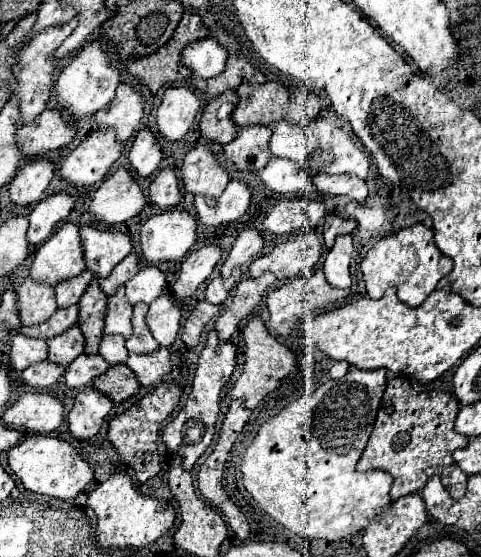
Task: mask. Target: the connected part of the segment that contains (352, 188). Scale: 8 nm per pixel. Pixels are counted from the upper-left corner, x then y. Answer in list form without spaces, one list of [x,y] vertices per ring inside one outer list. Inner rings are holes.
[[[317,175],[313,177],[317,191],[322,195],[345,195],[363,204],[369,190],[365,180],[355,175]]]

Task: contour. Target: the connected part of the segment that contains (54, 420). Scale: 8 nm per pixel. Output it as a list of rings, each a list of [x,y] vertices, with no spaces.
[[[23,393],[5,413],[3,423],[27,433],[51,433],[63,421],[63,405],[47,393]]]

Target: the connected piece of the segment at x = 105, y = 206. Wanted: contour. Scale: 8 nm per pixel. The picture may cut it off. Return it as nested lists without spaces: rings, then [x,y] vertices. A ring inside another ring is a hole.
[[[119,167],[95,191],[89,213],[97,225],[111,227],[135,217],[143,205],[145,197],[139,183],[131,171]]]

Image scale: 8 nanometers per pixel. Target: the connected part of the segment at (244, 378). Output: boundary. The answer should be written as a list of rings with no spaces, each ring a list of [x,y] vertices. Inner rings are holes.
[[[253,317],[247,327],[243,329],[243,341],[245,341],[245,369],[235,381],[229,397],[231,399],[243,399],[247,409],[253,409],[269,391],[279,387],[279,381],[287,377],[293,369],[297,369],[297,361],[293,359],[291,351],[281,345],[273,335],[269,335],[267,327],[259,317]]]

